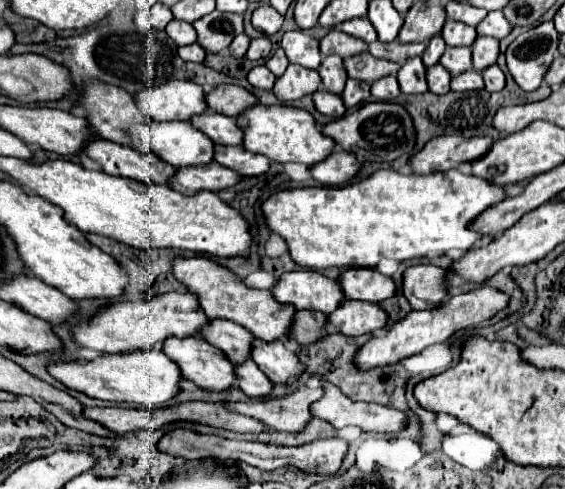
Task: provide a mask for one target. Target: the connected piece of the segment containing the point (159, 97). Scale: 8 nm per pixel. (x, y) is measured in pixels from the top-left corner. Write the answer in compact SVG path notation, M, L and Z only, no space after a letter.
M169 80L157 88L149 88L143 92L135 94L137 108L149 116L151 120L165 122L165 120L189 120L193 114L201 114L207 110L205 104L205 92L199 84L189 82L189 80Z

